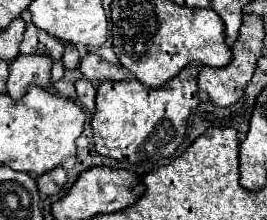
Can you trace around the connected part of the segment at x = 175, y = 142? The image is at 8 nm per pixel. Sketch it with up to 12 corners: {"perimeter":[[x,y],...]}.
{"perimeter":[[198,66],[164,84],[104,80],[92,118],[102,156],[172,156],[198,108]]}

